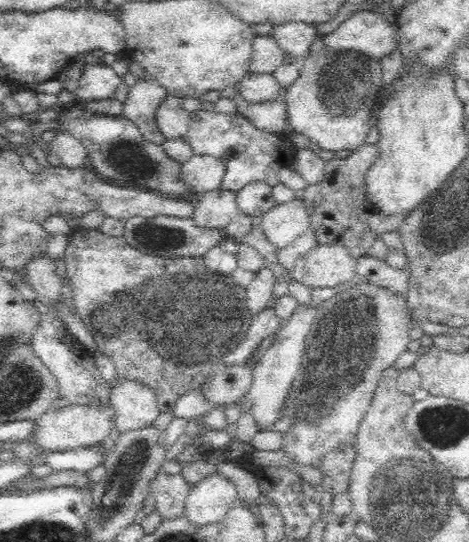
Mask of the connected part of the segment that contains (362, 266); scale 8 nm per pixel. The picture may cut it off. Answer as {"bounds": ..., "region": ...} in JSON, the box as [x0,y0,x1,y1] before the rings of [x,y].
{"bounds":[357,255,409,295],"region":[[[367,255],[358,259],[357,277],[365,277],[377,287],[383,287],[391,293],[406,295],[409,285],[409,273],[404,269],[395,269],[387,265],[386,260],[373,259]]]}

